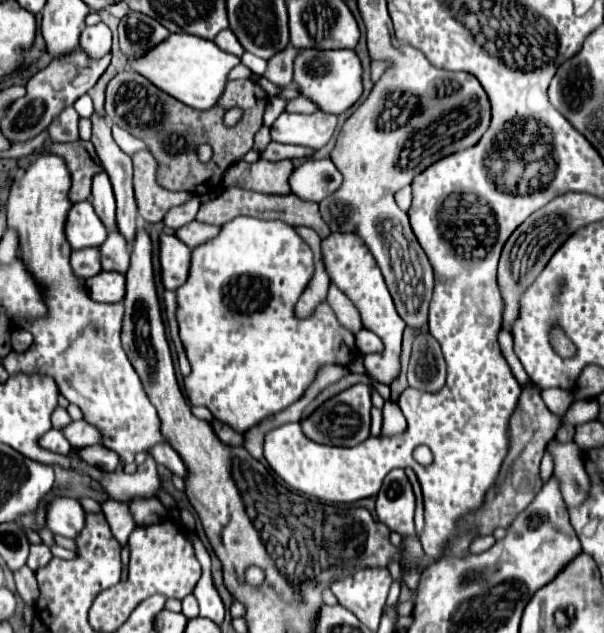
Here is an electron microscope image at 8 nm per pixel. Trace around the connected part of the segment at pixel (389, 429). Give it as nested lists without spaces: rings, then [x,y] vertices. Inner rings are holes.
[[[386,402],[388,406],[384,408],[384,426],[382,426],[382,436],[398,436],[404,434],[406,430],[406,418],[402,410],[394,402]],[[394,404],[394,408],[390,408]]]

